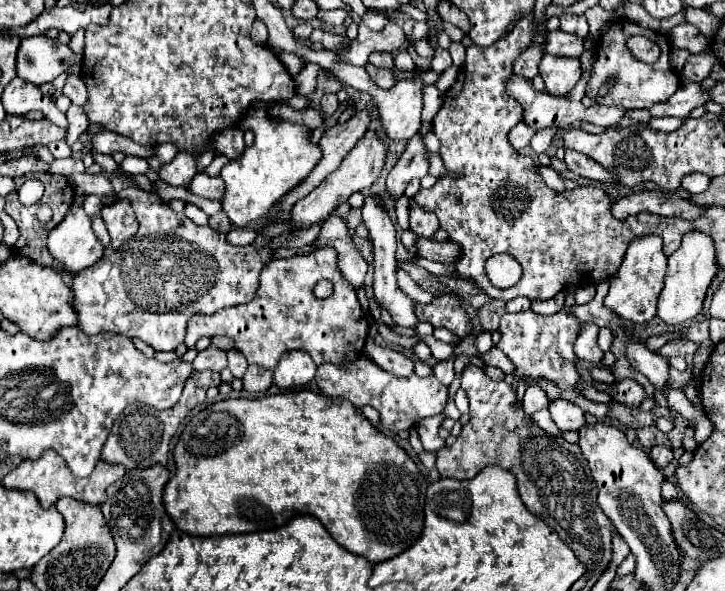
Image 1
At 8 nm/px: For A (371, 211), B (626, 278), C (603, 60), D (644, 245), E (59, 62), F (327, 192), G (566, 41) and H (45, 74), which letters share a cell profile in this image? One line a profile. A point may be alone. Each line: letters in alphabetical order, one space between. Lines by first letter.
A
B D
C
E H
F
G

